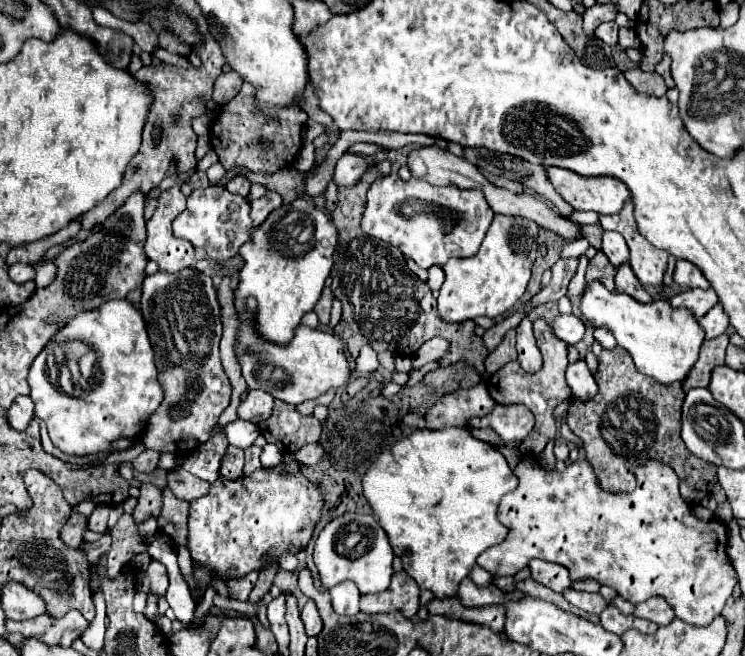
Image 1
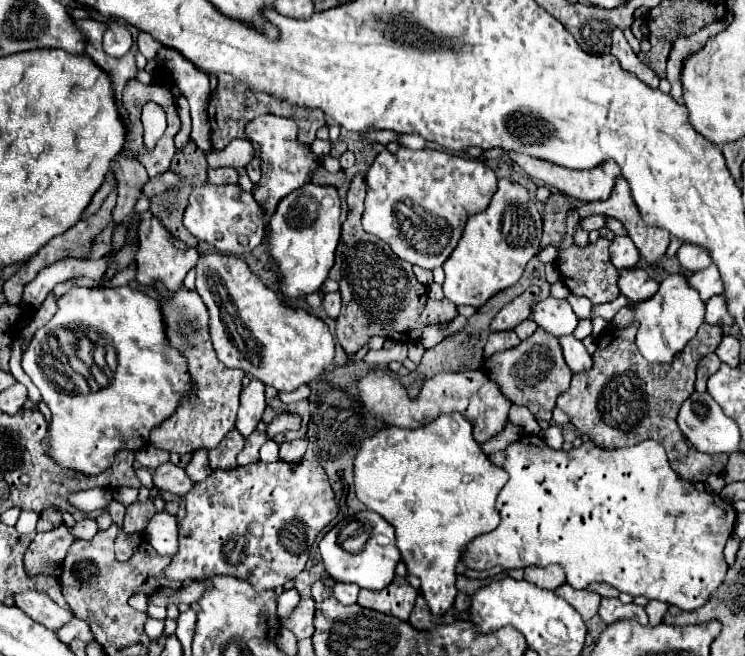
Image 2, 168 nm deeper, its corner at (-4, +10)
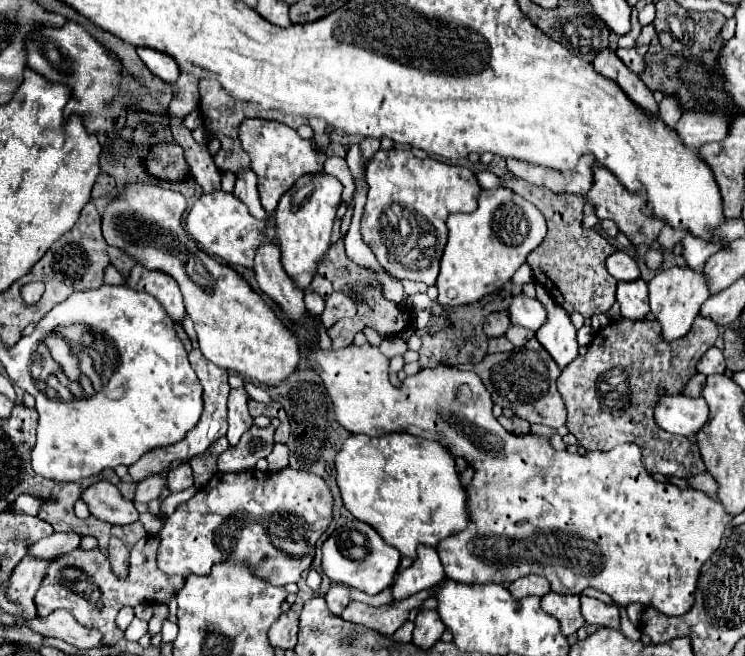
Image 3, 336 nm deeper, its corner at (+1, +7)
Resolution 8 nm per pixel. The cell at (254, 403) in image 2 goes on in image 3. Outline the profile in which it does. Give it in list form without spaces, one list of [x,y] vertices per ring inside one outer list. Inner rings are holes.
[[[231,389],[231,395],[229,395],[229,431],[227,431],[229,445],[237,445],[241,435],[253,425],[253,417],[249,415],[247,401],[249,401],[249,395],[245,389]]]

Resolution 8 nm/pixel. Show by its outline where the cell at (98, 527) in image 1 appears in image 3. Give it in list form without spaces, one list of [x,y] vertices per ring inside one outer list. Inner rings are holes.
[[[53,533],[51,537],[45,537],[29,547],[29,553],[43,559],[55,559],[59,555],[71,553],[79,547],[79,535],[77,533]]]

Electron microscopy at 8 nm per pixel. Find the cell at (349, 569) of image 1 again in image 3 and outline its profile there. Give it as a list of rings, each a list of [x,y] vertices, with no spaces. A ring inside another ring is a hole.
[[[369,525],[369,545],[367,545],[367,555],[365,555],[365,559],[349,559],[349,557],[345,557],[343,553],[339,553],[337,541],[335,541],[335,537],[331,535],[331,537],[323,543],[323,563],[321,563],[321,567],[323,567],[323,573],[325,573],[331,581],[335,581],[335,583],[347,583],[347,585],[351,585],[351,587],[355,587],[355,589],[361,589],[361,591],[365,591],[365,593],[375,595],[375,593],[383,591],[385,587],[389,587],[389,585],[393,583],[393,575],[395,575],[395,571],[397,571],[397,567],[399,567],[399,561],[401,561],[401,553],[399,553],[395,547],[387,545],[387,543],[381,539],[381,535]]]

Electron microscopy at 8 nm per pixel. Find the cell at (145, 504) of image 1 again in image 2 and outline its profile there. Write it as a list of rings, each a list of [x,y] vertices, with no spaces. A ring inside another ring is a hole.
[[[152,498],[148,502],[136,502],[132,506],[126,508],[126,516],[124,516],[124,524],[122,530],[126,534],[142,534],[150,522],[150,518],[154,516],[154,504]]]

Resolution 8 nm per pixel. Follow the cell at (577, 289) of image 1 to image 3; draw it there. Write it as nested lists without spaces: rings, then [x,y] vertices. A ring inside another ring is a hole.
[[[595,163],[595,183],[591,187],[591,191],[587,193],[587,203],[593,205],[595,217],[597,219],[613,219],[619,227],[621,233],[627,235],[627,239],[639,247],[639,245],[653,245],[663,229],[663,221],[661,219],[647,219],[643,215],[643,195],[639,193],[629,193],[611,171],[607,171],[603,165]]]

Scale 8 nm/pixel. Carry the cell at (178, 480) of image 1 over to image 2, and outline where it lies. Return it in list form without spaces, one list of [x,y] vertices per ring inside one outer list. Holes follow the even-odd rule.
[[[166,462],[162,466],[158,466],[154,472],[152,472],[152,480],[154,480],[154,488],[156,490],[166,490],[170,494],[176,494],[176,496],[184,496],[186,492],[192,490],[192,482],[190,478],[186,476],[184,468],[180,466],[174,466],[172,462]]]

